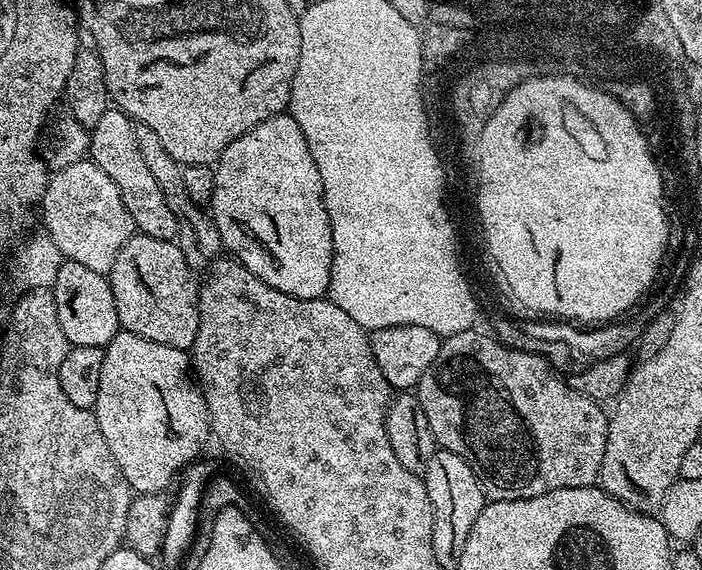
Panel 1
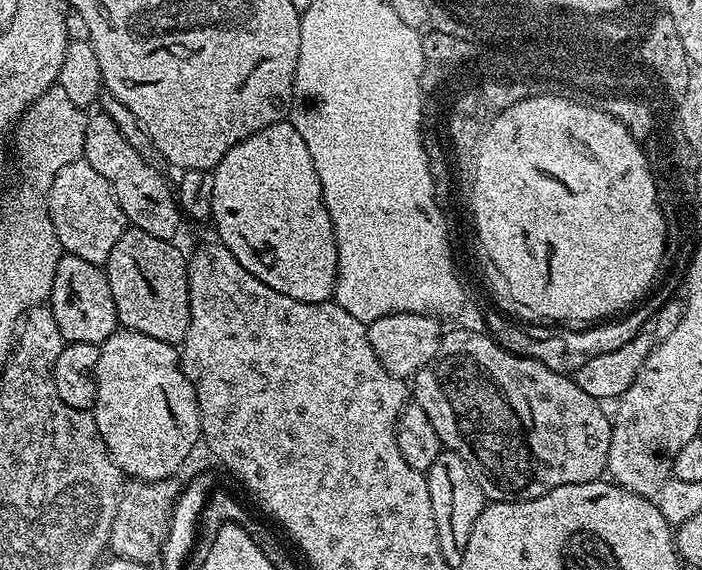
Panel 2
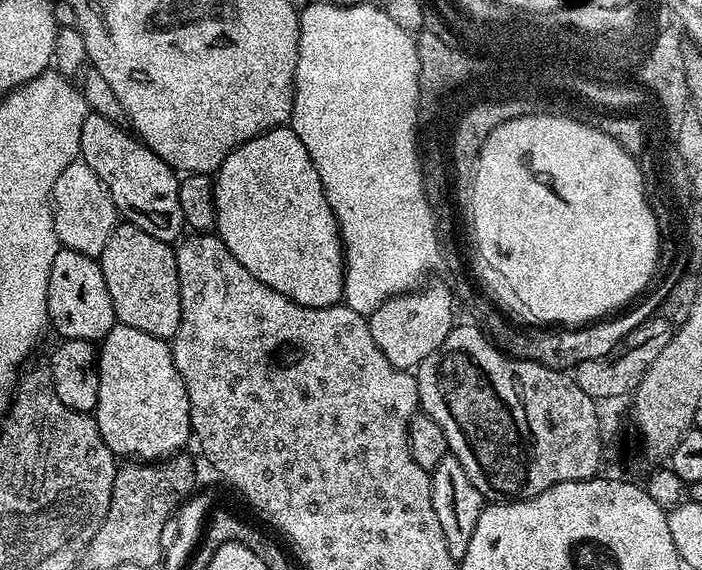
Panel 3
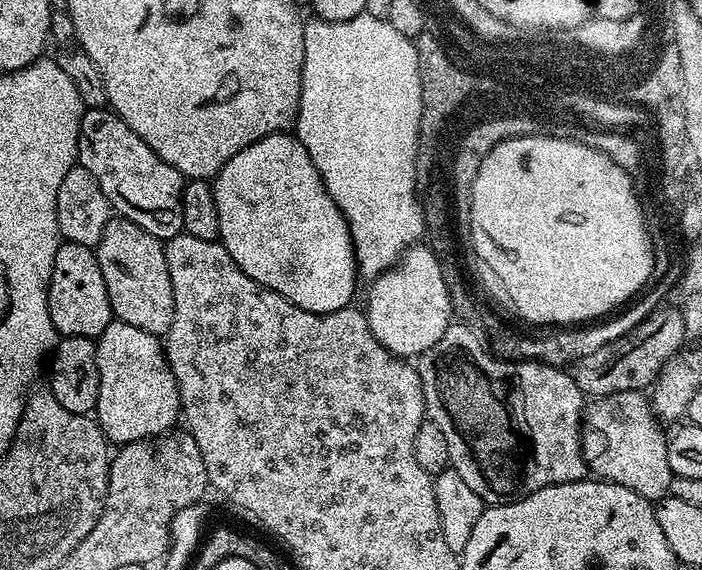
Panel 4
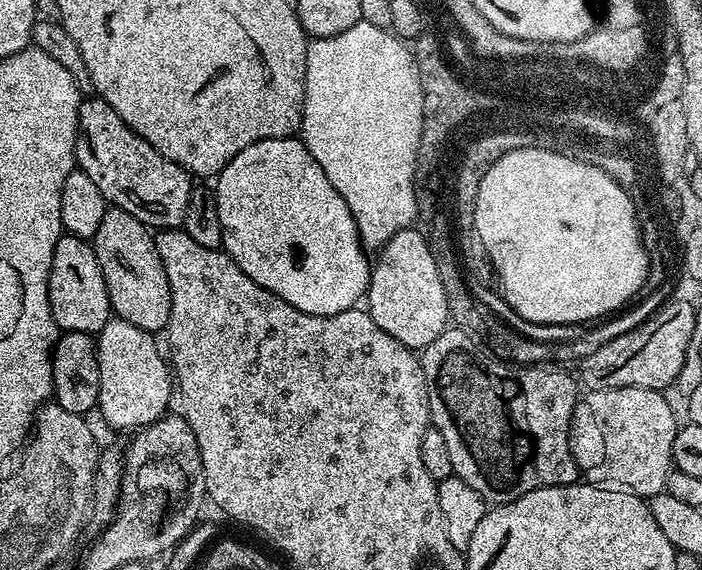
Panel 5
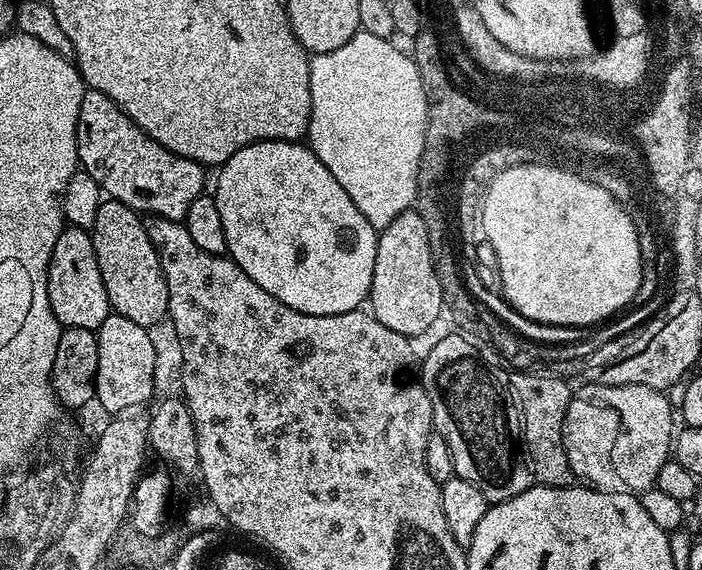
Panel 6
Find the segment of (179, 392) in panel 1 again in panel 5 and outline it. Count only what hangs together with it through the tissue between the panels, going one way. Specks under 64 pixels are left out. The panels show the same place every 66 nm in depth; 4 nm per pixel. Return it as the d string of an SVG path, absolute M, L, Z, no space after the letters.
M110 318L96 341L98 370L100 371L100 402L98 413L112 428L132 428L139 430L147 427L169 411L168 403L174 400L174 376L169 365L160 357L160 348L155 344L153 333L144 332L138 326L119 318Z

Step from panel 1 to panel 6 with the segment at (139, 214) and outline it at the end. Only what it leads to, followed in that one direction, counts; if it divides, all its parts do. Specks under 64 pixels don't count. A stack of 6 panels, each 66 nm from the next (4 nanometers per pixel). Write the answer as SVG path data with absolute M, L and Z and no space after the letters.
M93 88L85 90L82 94L82 106L78 106L76 159L79 167L88 172L90 178L94 178L94 182L98 182L100 189L111 199L148 216L183 221L186 210L190 210L190 202L194 202L194 198L198 198L205 191L205 165L166 150L166 146L162 146L157 140L145 134L109 96Z

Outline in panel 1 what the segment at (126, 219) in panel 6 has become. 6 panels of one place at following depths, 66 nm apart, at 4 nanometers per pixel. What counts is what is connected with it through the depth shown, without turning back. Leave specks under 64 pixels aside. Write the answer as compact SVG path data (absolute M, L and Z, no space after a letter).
M134 234L118 250L118 258L114 258L114 266L106 275L123 331L150 338L150 342L162 342L162 346L191 349L194 338L198 338L200 284L179 243Z

